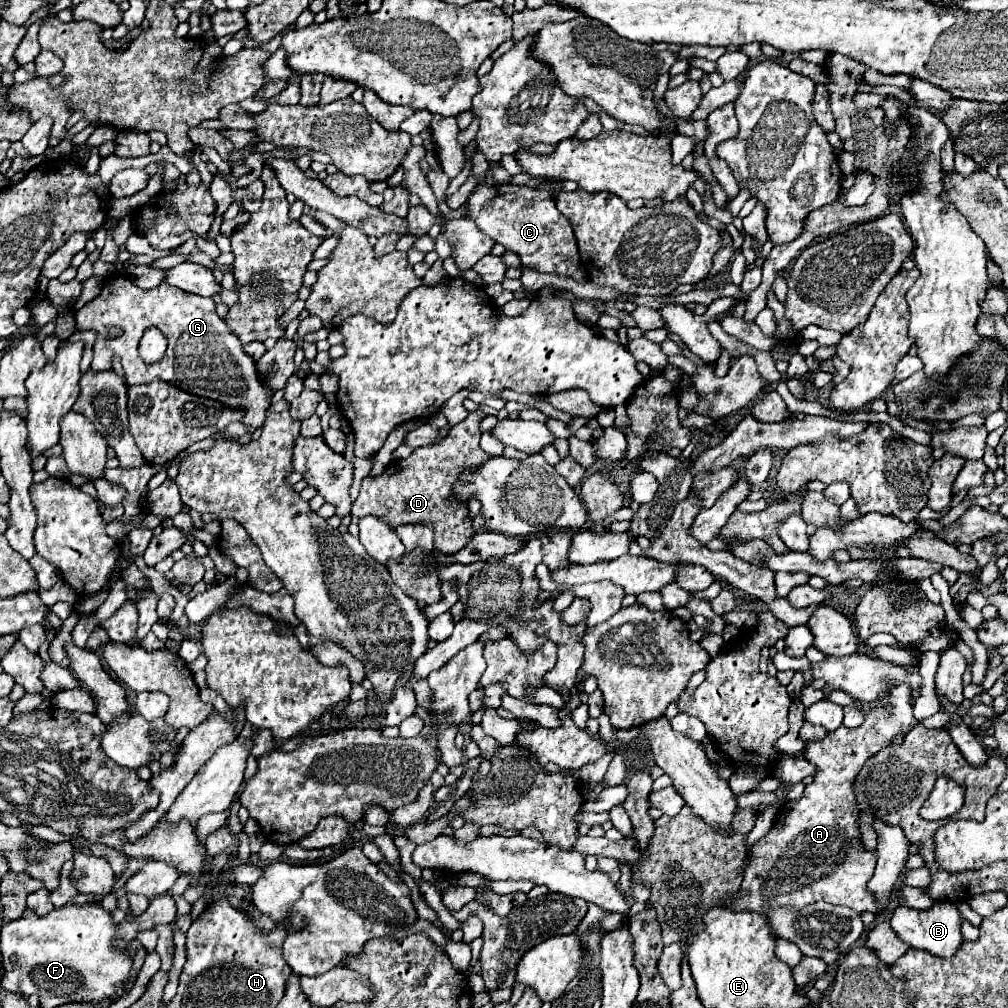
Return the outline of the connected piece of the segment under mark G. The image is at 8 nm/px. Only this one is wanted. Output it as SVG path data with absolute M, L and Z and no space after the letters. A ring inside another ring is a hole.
M113 276L105 282L101 294L95 300L75 312L75 320L77 330L93 328L99 332L95 342L95 358L91 364L93 370L101 372L111 368L111 356L117 354L121 358L129 386L145 384L159 376L185 392L217 400L227 408L245 408L241 422L249 434L263 428L273 392L269 392L269 388L257 380L255 360L245 354L239 338L229 332L229 326L217 316L213 298L187 294L165 282L155 290L141 290L127 278ZM111 326L123 328L123 336L107 338L107 330ZM147 326L157 326L167 338L167 352L155 364L145 364L137 352L139 340Z

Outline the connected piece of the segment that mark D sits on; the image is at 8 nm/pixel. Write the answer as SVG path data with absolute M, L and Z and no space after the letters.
M485 410L469 414L463 422L455 424L447 438L443 438L439 444L417 448L405 460L393 460L377 478L367 476L361 484L361 492L353 504L351 514L357 518L369 514L381 516L389 522L391 528L397 528L401 524L431 524L435 530L437 552L455 554L465 548L465 544L469 544L469 540L475 536L475 528L473 520L469 518L469 510L461 510L467 504L455 498L453 484L459 480L461 472L475 470L485 464L485 460L489 460L489 454L479 446L479 424L485 416Z

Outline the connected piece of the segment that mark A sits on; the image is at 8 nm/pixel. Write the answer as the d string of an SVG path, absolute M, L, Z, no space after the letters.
M899 684L877 700L877 706L867 712L863 726L841 726L827 732L821 742L811 742L807 746L803 756L817 766L815 782L805 788L801 800L779 806L773 828L751 848L751 864L741 884L741 890L749 890L749 894L733 902L733 910L763 914L769 908L803 908L817 900L825 900L829 904L849 906L857 912L883 912L881 904L877 904L877 898L873 898L873 892L867 888L877 858L875 850L867 850L861 842L853 780L869 756L875 756L895 736L909 732L913 726L917 726L917 722L909 702L909 684Z

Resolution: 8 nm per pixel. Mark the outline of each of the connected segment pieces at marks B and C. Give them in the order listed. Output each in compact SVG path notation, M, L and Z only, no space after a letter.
M937 902L933 908L929 910L913 910L907 906L899 906L893 912L891 918L891 926L897 932L897 936L901 940L905 940L905 944L909 944L911 948L919 948L919 950L927 950L933 956L953 956L953 952L957 952L957 948L963 942L961 936L961 914L957 910L955 904L951 902Z
M475 152L471 174L479 176L477 188L471 192L467 200L467 214L485 234L493 236L495 242L503 244L507 250L517 252L521 262L527 268L537 272L555 272L575 278L583 282L583 266L577 250L577 242L573 236L573 228L569 220L557 210L553 196L547 190L533 190L517 184L489 186L487 184L487 160L483 152Z

